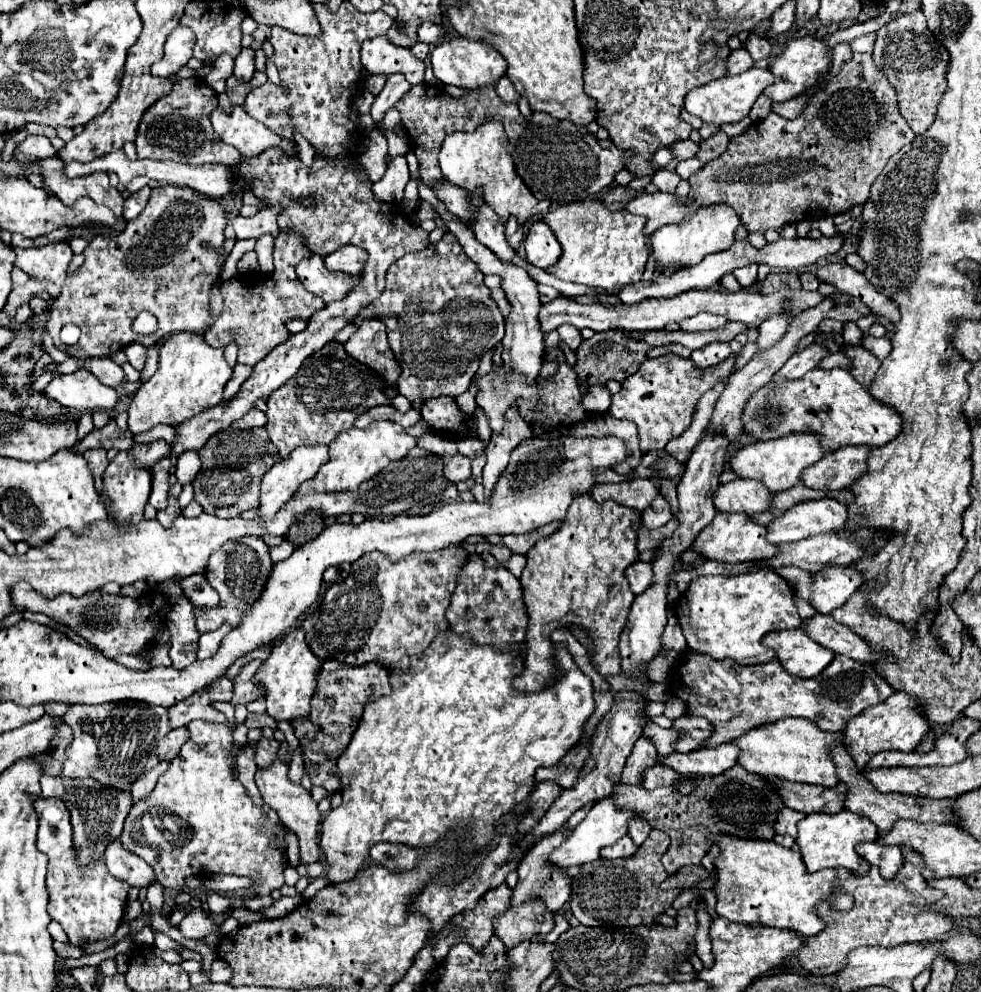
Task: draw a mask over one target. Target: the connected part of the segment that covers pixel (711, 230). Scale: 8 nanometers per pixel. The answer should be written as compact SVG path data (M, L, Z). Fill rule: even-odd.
M701 207L691 219L687 219L681 225L669 225L669 227L661 227L651 235L651 255L655 259L655 263L661 269L669 269L669 267L689 267L699 263L705 255L709 253L717 253L717 251L725 251L727 247L733 245L733 233L739 225L739 217L731 207Z

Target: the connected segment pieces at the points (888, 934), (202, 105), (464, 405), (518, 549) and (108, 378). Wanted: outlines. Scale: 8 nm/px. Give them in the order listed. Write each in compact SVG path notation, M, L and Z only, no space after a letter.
M911 847L903 849L903 867L899 873L891 880L884 879L877 866L871 866L867 875L853 875L851 871L838 868L839 883L855 897L855 905L849 913L839 913L839 911L829 911L825 903L821 903L819 915L827 921L827 927L815 935L805 939L803 947L799 949L799 959L801 965L811 973L811 975L831 975L841 971L845 967L849 951L857 947L895 947L901 943L911 943L911 941L933 941L949 933L955 925L955 919L935 911L933 905L943 899L943 891L933 889L927 885L923 877L923 859L913 851Z
M197 77L189 79L179 79L173 83L173 89L169 95L161 97L157 103L153 103L137 129L137 159L173 159L179 163L191 163L191 165L201 165L201 163L229 163L239 161L241 155L225 145L221 139L217 139L209 113L217 107L217 93Z
M474 377L471 381L471 385L469 385L469 389L457 397L457 403L459 403L461 411L465 411L467 415L473 415L473 411L475 411L475 395L477 395L477 391L479 391L475 380Z
M549 523L545 527L539 527L537 531L529 531L525 535L505 535L503 537L503 545L511 549L511 553L519 553L519 555L525 555L539 539L551 535L555 529L559 527L559 523Z
M85 359L79 361L79 369L89 369L103 385L115 387L123 383L123 369L115 365L111 359Z

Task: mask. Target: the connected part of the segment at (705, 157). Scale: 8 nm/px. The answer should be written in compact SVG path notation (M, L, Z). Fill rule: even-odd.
M719 131L719 133L715 133L713 137L701 141L701 149L699 149L699 153L697 153L697 159L703 161L703 163L709 163L709 161L717 159L719 155L723 155L723 151L727 149L727 145L729 145L727 133Z

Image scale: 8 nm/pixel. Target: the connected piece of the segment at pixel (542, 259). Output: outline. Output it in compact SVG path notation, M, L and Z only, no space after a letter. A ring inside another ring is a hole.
M535 221L525 237L525 259L535 267L553 267L561 257L561 243L549 229L547 223Z

